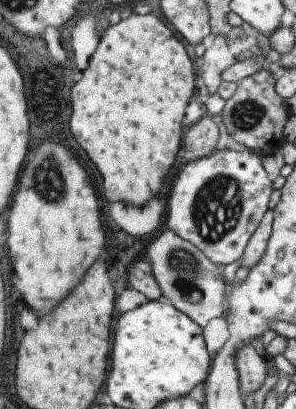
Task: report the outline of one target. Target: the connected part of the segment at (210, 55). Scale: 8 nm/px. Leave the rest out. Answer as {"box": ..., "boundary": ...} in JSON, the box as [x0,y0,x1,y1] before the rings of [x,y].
{"box":[200,35,236,95],"boundary":[[[216,35],[212,46],[204,53],[203,65],[200,68],[200,79],[206,86],[209,95],[216,92],[221,82],[221,74],[235,63],[236,57],[232,51],[228,37]]]}

